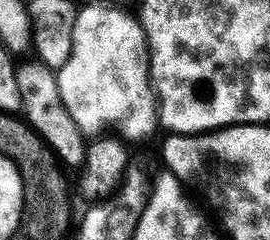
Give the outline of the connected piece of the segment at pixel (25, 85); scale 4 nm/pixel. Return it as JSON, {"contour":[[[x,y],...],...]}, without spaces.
{"contour":[[[31,58],[29,62],[23,64],[18,63],[16,67],[16,84],[19,86],[21,110],[25,120],[44,139],[46,145],[52,148],[59,162],[67,166],[68,164],[81,165],[84,162],[87,142],[70,113],[61,104],[54,71],[36,58]]]}

